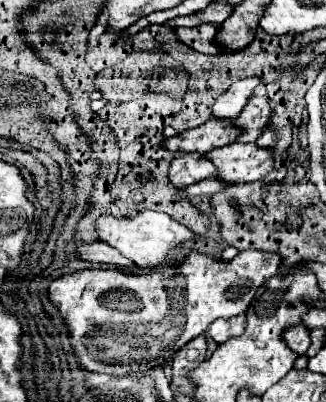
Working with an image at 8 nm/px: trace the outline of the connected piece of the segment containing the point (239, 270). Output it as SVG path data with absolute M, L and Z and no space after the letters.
M256 249L240 251L228 263L190 253L180 267L148 275L124 275L114 269L76 271L54 281L48 295L60 305L80 365L94 373L124 375L172 359L180 347L204 333L214 319L246 313L256 289L272 273L278 273L280 261L278 253Z

